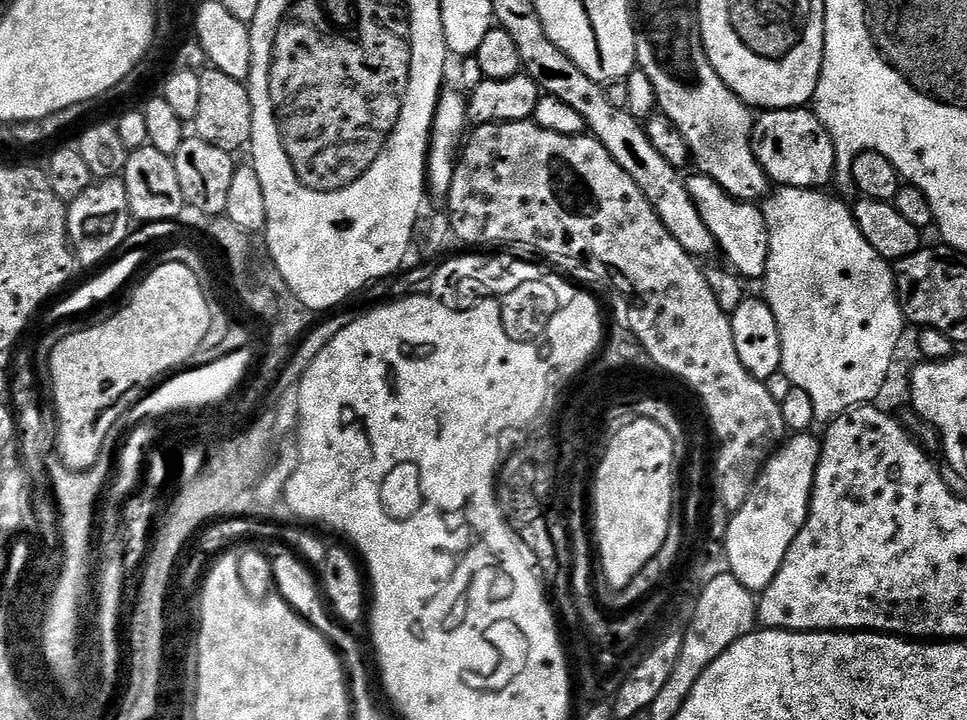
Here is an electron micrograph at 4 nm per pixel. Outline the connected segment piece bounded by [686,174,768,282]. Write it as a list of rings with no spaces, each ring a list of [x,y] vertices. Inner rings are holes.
[[[689,175],[686,180],[690,190],[690,198],[694,198],[694,206],[698,206],[698,214],[702,214],[702,222],[710,226],[710,234],[714,234],[717,249],[729,260],[731,271],[745,281],[763,281],[768,265],[768,231],[764,221],[764,213],[755,203],[746,200],[735,200],[718,182],[709,176]]]

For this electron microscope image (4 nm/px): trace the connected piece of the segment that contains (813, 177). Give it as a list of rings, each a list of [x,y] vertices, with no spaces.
[[[807,107],[761,111],[752,126],[752,149],[769,181],[782,188],[824,190],[836,175],[834,142],[815,111]]]

